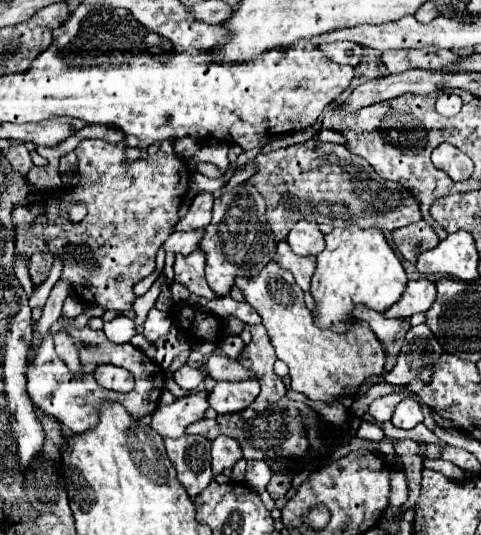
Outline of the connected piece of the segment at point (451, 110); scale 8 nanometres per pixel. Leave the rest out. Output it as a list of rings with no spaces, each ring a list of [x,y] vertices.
[[[450,93],[442,95],[442,97],[438,99],[438,103],[436,103],[436,111],[438,111],[440,115],[444,115],[444,117],[454,117],[454,115],[460,111],[460,97],[450,95]]]

